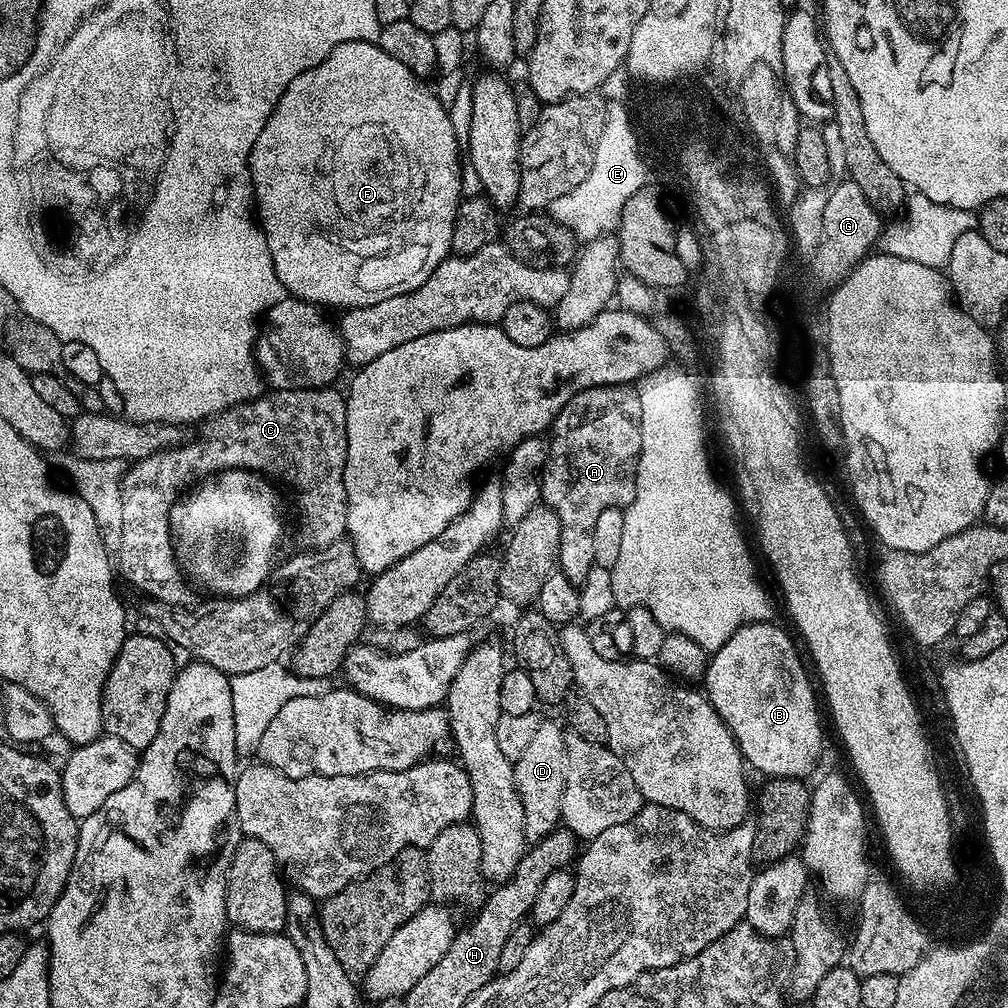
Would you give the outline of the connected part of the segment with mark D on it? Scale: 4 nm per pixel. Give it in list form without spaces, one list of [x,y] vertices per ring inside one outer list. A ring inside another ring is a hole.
[[[541,722],[530,746],[522,758],[514,761],[516,770],[516,789],[522,798],[524,815],[524,839],[528,842],[541,840],[548,836],[561,823],[562,794],[566,786],[566,742],[565,729],[556,724]]]

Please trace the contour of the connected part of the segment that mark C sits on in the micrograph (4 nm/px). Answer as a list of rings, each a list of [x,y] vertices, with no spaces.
[[[335,387],[327,388],[277,388],[267,394],[261,394],[255,400],[244,404],[235,404],[216,415],[208,417],[199,425],[200,440],[181,442],[175,448],[165,452],[155,452],[146,458],[135,461],[125,471],[121,482],[123,505],[122,539],[119,541],[118,572],[125,576],[134,587],[148,598],[155,598],[175,604],[185,603],[184,595],[188,588],[186,577],[178,563],[174,551],[174,537],[168,523],[168,514],[177,503],[179,488],[187,489],[193,482],[224,472],[228,468],[249,468],[252,472],[273,474],[275,479],[292,491],[292,500],[296,503],[296,536],[300,539],[300,548],[315,550],[325,548],[341,539],[348,531],[348,499],[344,489],[344,471],[346,470],[346,406],[347,399],[336,393]]]

